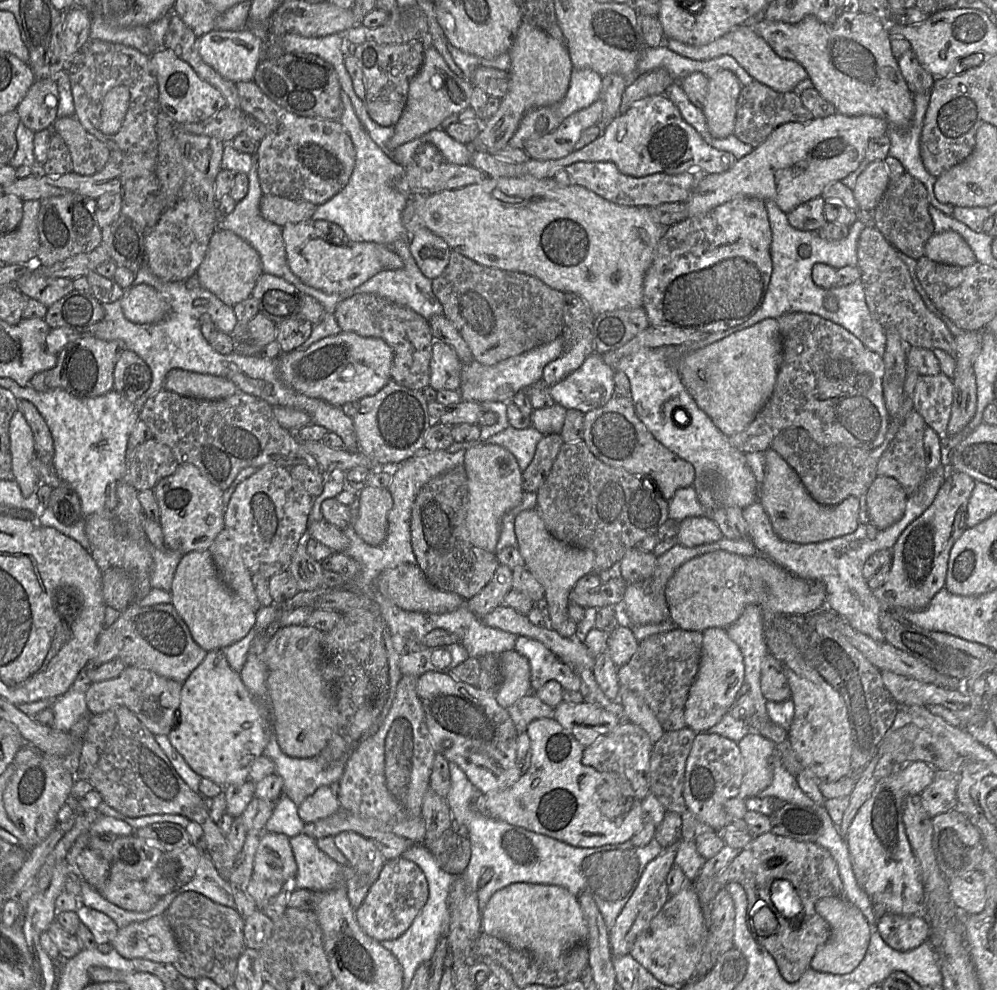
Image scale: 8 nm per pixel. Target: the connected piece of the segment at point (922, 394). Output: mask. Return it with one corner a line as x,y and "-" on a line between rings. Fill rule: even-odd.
940,372
919,376
913,395
913,407
926,425
944,436
951,416
953,382

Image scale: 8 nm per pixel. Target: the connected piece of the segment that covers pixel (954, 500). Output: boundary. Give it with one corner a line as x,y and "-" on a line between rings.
952,472
941,484
932,504
901,533
892,547
892,566
886,582
872,590
883,609
920,610
928,606
934,595
944,588
949,554
956,540
967,529
968,501
975,486
975,480
963,472

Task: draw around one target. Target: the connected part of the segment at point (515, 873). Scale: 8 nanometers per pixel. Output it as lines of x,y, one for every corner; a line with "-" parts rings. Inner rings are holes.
450,761
449,771
451,787
446,797
447,803
453,819
468,828
468,839
471,847
468,866
460,875
466,880
470,889
477,892
480,916
492,895
512,883
548,884
565,888
576,897
580,893
589,893
595,901
608,931
610,931
617,916
635,890
646,865
663,851
663,848
654,839
641,847
634,846
630,840
621,844
609,844
595,848
574,847
548,836
491,818
481,814
476,809
475,801
482,793
469,781
461,768
-
487,868
493,870
493,876
484,887
478,889
479,877

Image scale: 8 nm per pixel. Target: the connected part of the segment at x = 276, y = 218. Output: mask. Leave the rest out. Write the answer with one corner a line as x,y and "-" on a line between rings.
264,194
260,200
262,217
279,226
310,220
316,207
306,200
293,200
272,194

